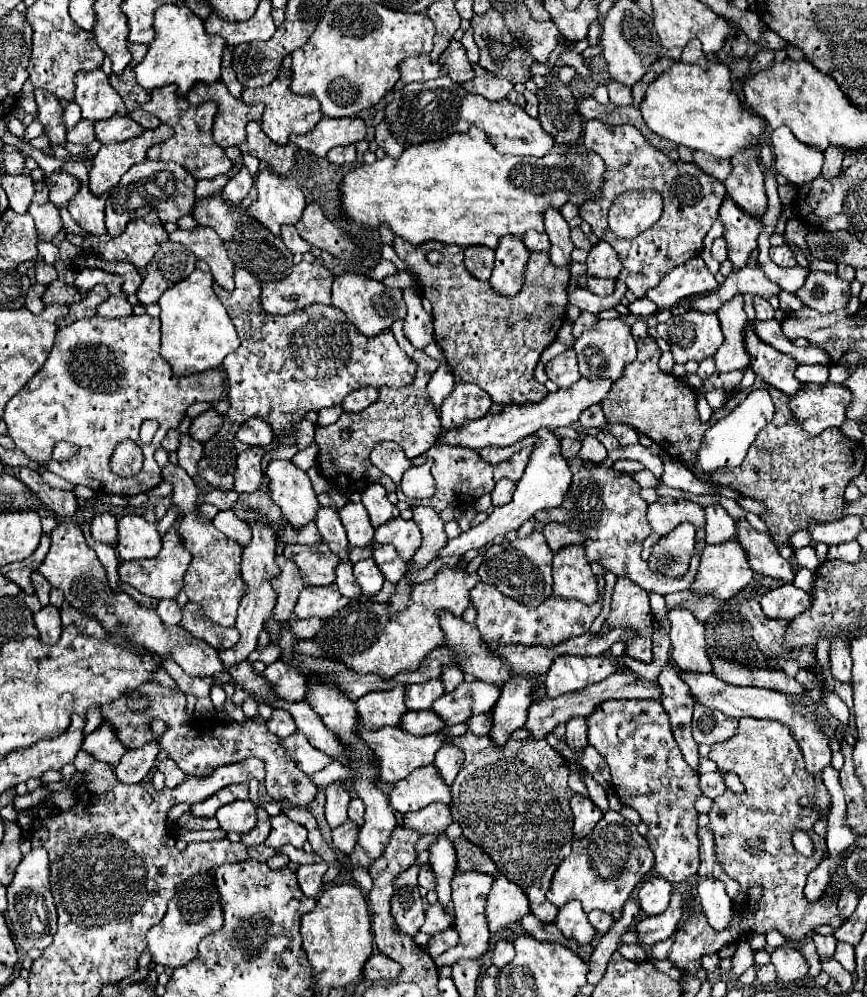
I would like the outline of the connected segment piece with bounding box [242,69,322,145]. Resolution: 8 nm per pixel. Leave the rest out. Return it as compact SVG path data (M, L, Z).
M280 69L280 75L266 87L244 89L242 101L246 105L264 103L266 109L264 109L264 115L262 115L262 131L278 145L286 145L290 135L308 133L322 119L322 111L320 111L318 99L306 97L306 95L296 95L296 93L290 91L290 71L288 69Z

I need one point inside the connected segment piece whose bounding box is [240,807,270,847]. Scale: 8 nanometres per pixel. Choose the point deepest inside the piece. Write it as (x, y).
(258, 835)

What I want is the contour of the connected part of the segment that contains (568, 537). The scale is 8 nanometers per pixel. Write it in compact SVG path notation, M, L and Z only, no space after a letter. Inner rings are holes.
M560 523L546 525L542 533L544 533L544 539L546 539L548 547L552 549L552 553L556 553L556 551L560 551L562 547L568 547L568 545L580 545L580 543L584 543L582 535L570 531L568 527L564 527Z

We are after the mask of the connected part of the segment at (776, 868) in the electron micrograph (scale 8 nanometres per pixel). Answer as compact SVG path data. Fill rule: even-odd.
M742 717L738 733L730 741L710 747L710 759L718 765L720 771L738 773L740 781L746 787L742 795L722 793L720 803L716 797L708 811L708 829L714 833L718 863L722 865L726 875L740 885L738 895L742 895L742 911L732 911L734 917L724 931L712 929L706 921L706 915L698 911L674 933L668 961L686 975L698 973L704 955L712 955L722 947L736 945L738 941L744 941L748 935L752 935L752 931L768 933L776 929L788 941L800 943L818 925L830 925L838 929L846 921L846 917L842 917L836 907L838 893L826 893L816 903L806 901L802 893L808 873L822 861L826 853L826 841L816 835L812 827L820 817L826 817L830 813L832 803L822 777L818 775L818 779L814 779L814 775L806 771L802 751L794 737L788 733L788 727L770 719ZM808 795L816 797L816 805L820 805L822 811L816 811L816 807L810 805L800 805L800 797ZM794 829L802 829L812 837L816 847L816 853L812 857L804 857L794 849ZM754 885L758 885L762 893L754 903L754 915L748 917L746 911L750 905L750 887Z

